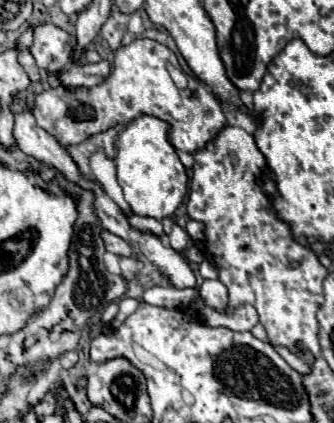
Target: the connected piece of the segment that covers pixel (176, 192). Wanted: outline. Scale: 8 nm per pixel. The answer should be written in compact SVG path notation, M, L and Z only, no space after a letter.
M139 116L127 124L127 128L119 134L119 150L117 150L117 180L123 188L125 200L137 216L149 216L155 220L163 220L173 216L173 212L183 202L183 194L187 190L187 172L179 162L175 148L167 140L167 122L155 116Z

